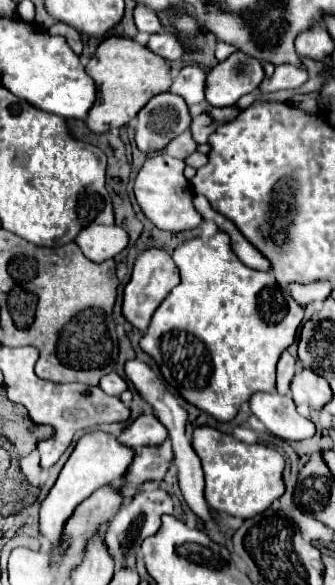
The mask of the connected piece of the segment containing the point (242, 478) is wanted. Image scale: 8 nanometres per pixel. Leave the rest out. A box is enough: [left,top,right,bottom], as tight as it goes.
[192,427,284,519]

